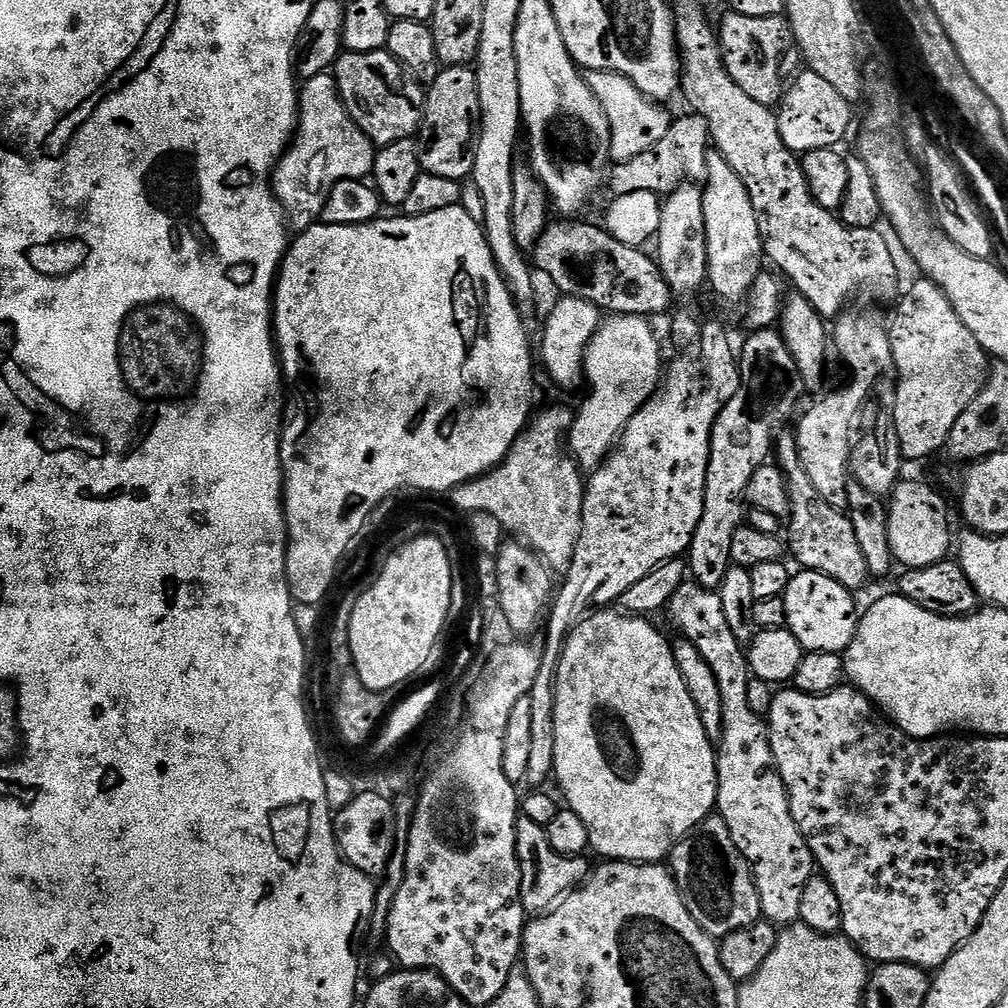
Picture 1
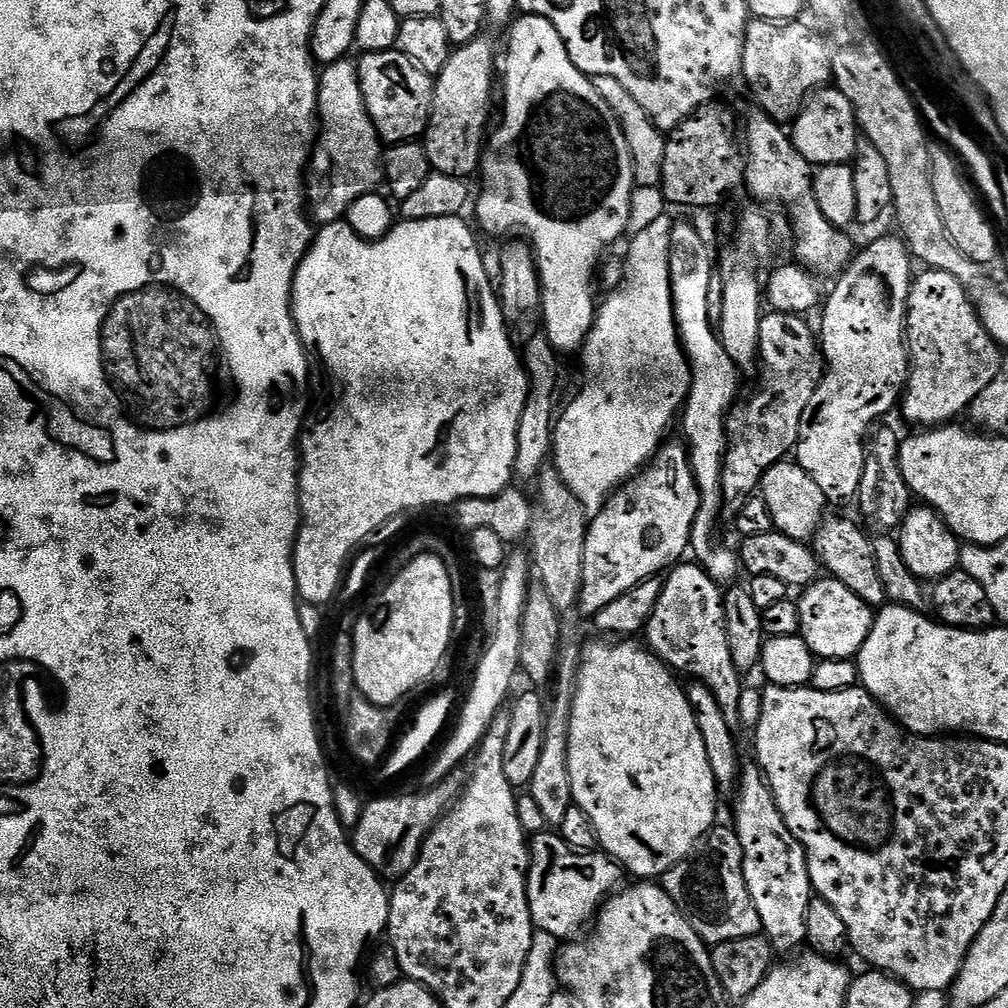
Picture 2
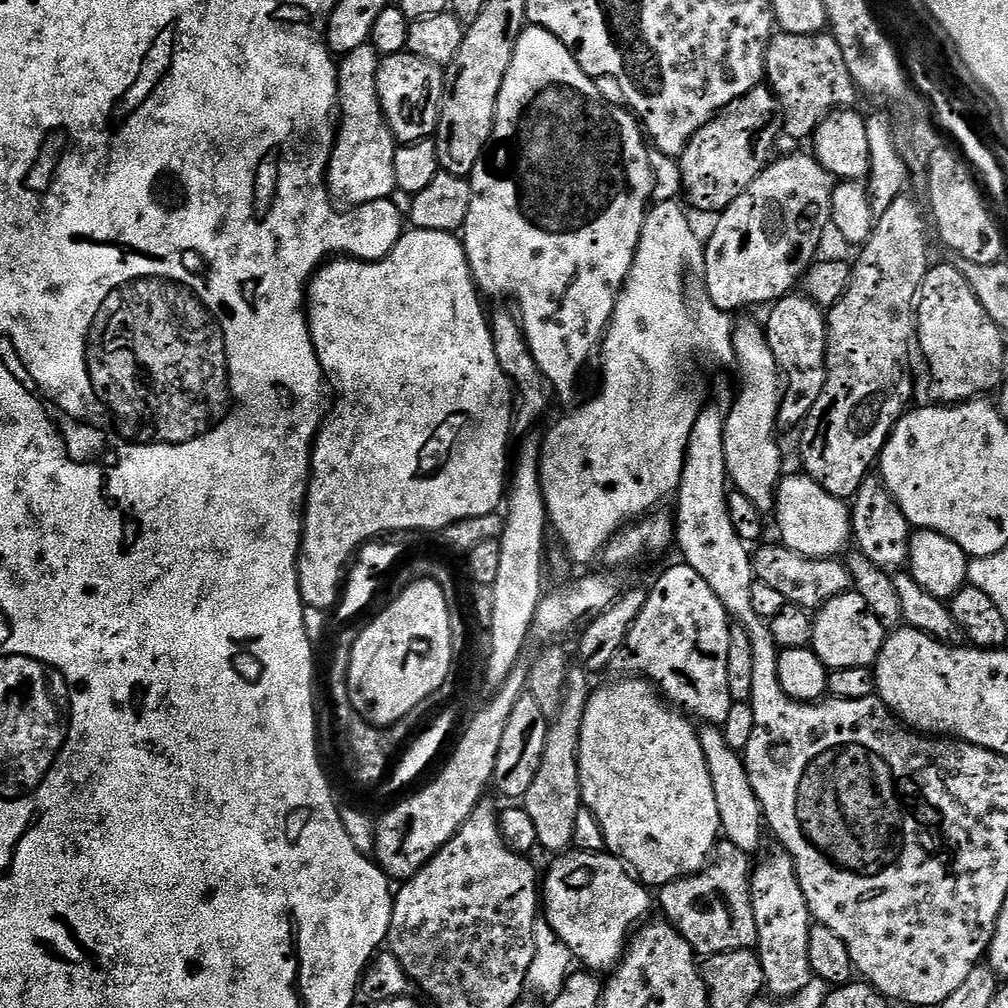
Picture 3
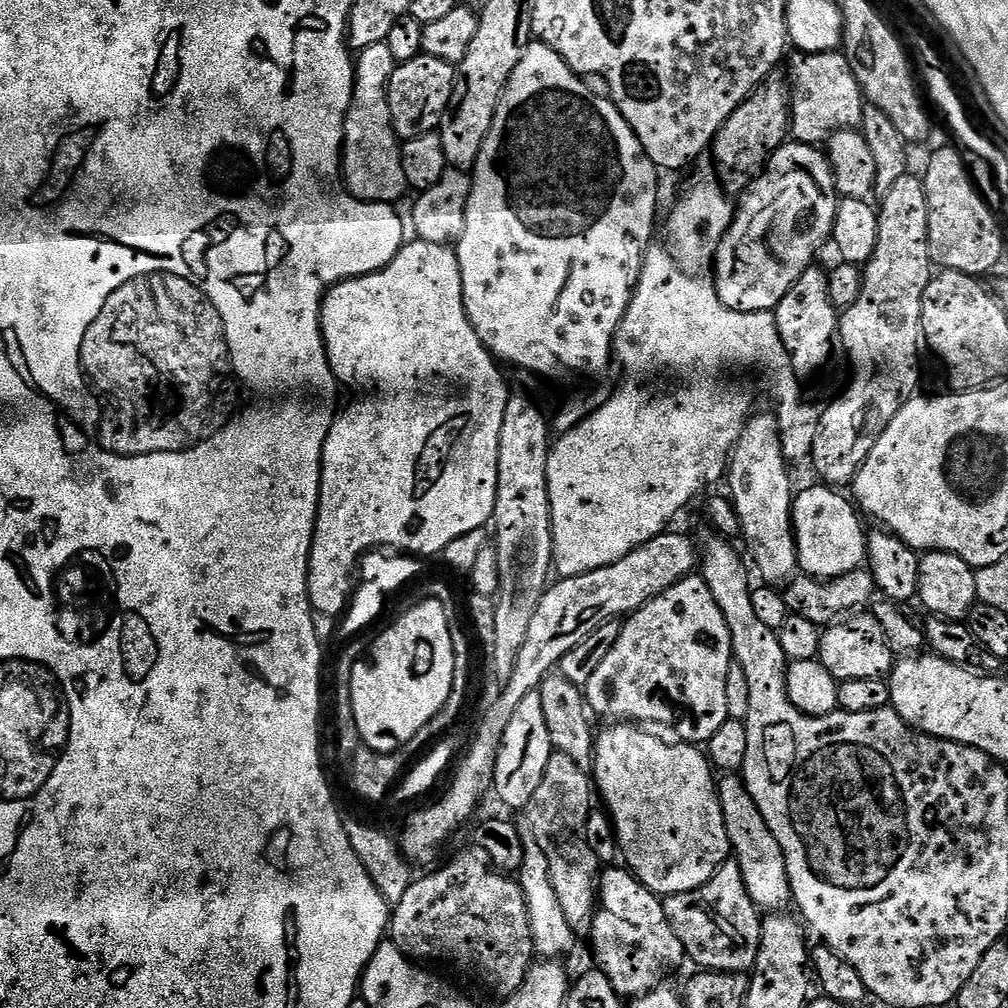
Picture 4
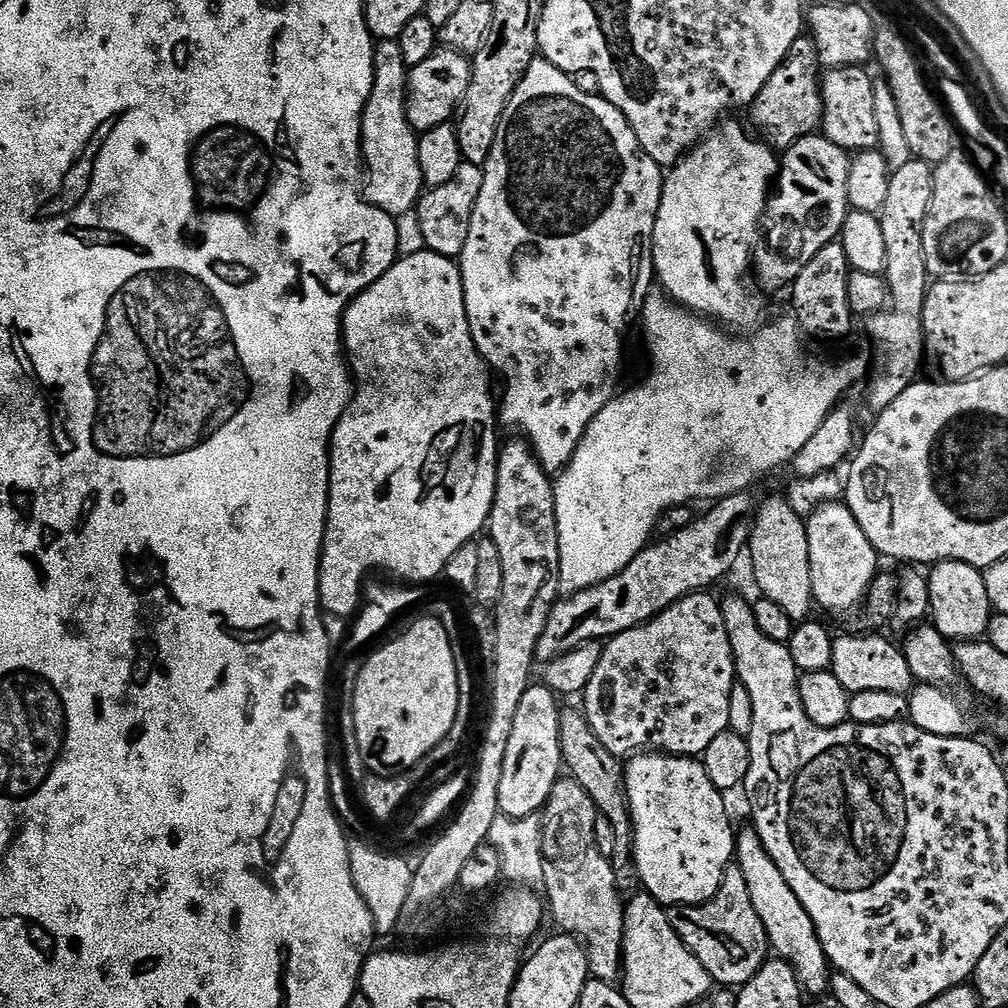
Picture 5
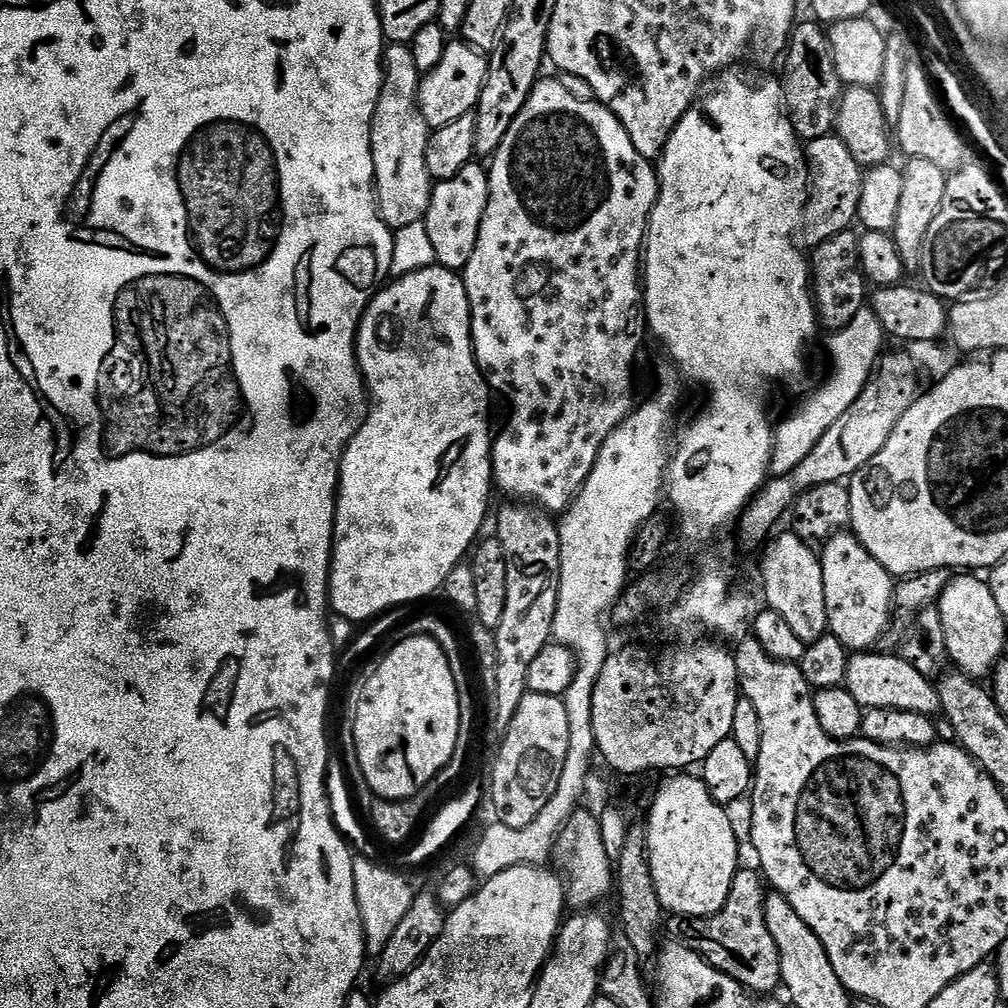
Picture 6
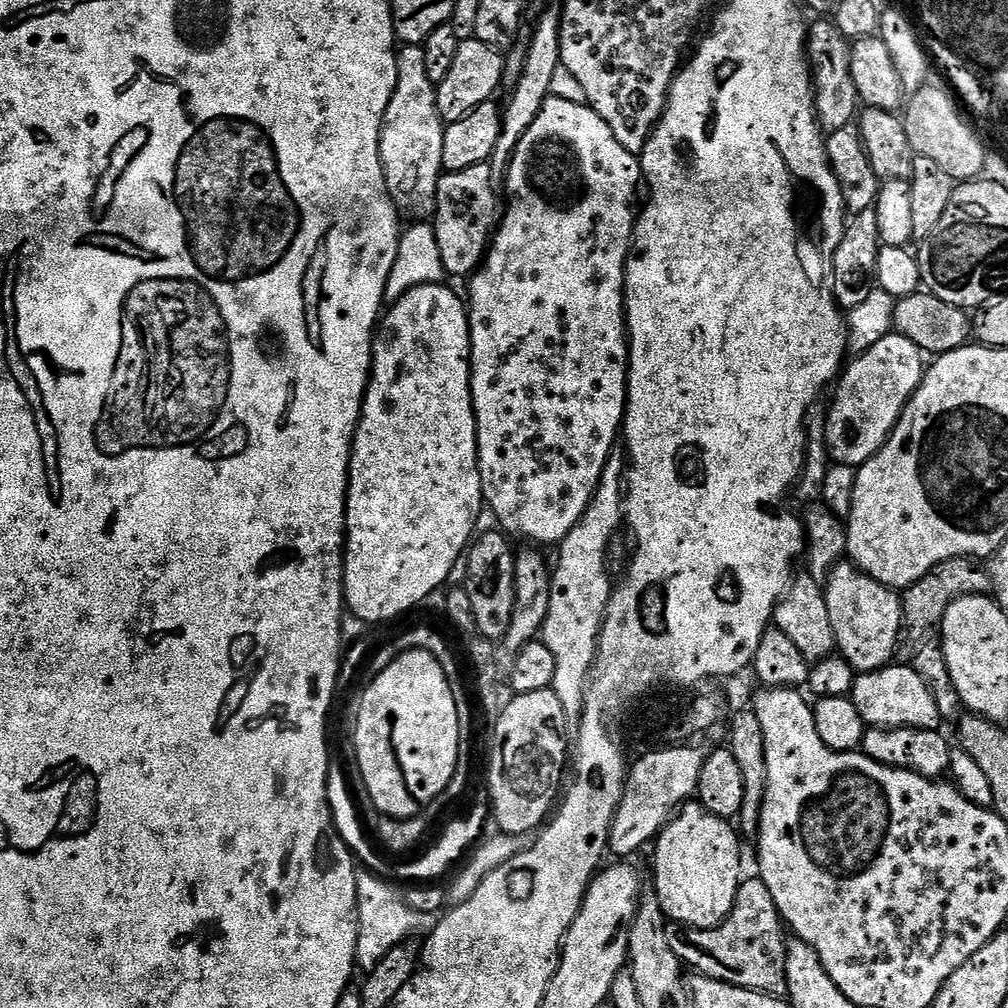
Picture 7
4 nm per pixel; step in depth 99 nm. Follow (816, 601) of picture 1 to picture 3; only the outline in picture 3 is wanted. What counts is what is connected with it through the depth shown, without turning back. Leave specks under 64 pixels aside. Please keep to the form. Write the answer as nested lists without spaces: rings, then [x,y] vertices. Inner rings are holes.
[[[849,590],[841,596],[830,598],[830,602],[826,602],[815,613],[810,647],[829,670],[872,668],[880,656],[885,639],[886,629],[882,622],[878,622],[870,606],[866,606],[866,598],[862,598],[855,590]]]

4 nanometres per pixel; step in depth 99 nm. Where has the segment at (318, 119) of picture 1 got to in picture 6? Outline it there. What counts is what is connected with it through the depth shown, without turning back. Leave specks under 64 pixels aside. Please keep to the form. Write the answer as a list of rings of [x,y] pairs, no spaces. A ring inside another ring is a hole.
[[[388,44],[384,49],[384,81],[372,123],[372,157],[376,179],[376,208],[395,230],[424,219],[430,206],[433,181],[426,170],[426,146],[430,129],[418,106],[422,74],[406,44]]]

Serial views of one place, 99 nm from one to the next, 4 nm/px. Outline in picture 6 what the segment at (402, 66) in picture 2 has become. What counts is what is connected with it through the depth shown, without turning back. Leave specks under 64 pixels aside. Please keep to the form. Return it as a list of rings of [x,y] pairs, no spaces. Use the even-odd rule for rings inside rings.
[[[462,38],[449,39],[446,51],[434,70],[423,73],[418,90],[418,106],[422,110],[422,118],[426,118],[429,129],[450,126],[450,122],[469,115],[475,109],[478,98],[482,94],[482,86],[488,73],[488,56],[472,48]]]

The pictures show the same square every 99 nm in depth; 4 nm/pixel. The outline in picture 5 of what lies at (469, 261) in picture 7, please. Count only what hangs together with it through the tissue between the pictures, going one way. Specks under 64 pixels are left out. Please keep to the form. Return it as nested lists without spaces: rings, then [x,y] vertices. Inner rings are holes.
[[[462,162],[450,182],[437,188],[428,188],[421,195],[414,211],[422,226],[422,238],[427,251],[459,258],[466,246],[466,238],[470,238],[470,218],[474,218],[474,206],[478,202],[478,194],[482,194],[483,177],[481,165]]]

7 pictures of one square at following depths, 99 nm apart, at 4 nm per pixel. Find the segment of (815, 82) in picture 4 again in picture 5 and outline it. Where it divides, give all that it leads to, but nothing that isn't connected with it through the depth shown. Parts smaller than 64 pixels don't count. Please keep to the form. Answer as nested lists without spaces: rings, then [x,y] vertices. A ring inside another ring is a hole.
[[[863,67],[855,68],[834,68],[825,71],[822,76],[820,93],[824,99],[824,123],[822,135],[834,146],[844,149],[849,154],[858,152],[870,152],[879,149],[880,139],[878,138],[878,121],[874,114],[874,80],[864,73]]]

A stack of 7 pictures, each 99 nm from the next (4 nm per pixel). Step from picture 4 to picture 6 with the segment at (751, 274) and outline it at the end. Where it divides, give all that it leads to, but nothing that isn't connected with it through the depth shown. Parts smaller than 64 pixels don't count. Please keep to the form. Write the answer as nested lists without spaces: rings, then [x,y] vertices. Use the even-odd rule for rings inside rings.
[[[836,134],[807,141],[804,159],[806,176],[810,181],[810,199],[806,204],[808,236],[812,242],[823,242],[834,234],[849,231],[851,224],[848,223],[857,219],[864,181],[862,169],[854,154],[850,154],[846,142],[842,142]]]

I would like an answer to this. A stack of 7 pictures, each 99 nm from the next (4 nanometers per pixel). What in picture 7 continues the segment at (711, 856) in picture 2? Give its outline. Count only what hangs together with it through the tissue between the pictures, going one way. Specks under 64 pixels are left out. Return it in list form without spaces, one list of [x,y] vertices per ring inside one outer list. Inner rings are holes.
[[[741,879],[730,914],[716,928],[690,928],[686,924],[669,922],[666,935],[674,954],[678,954],[680,963],[693,973],[755,992],[784,994],[788,991],[786,925],[762,879]]]

